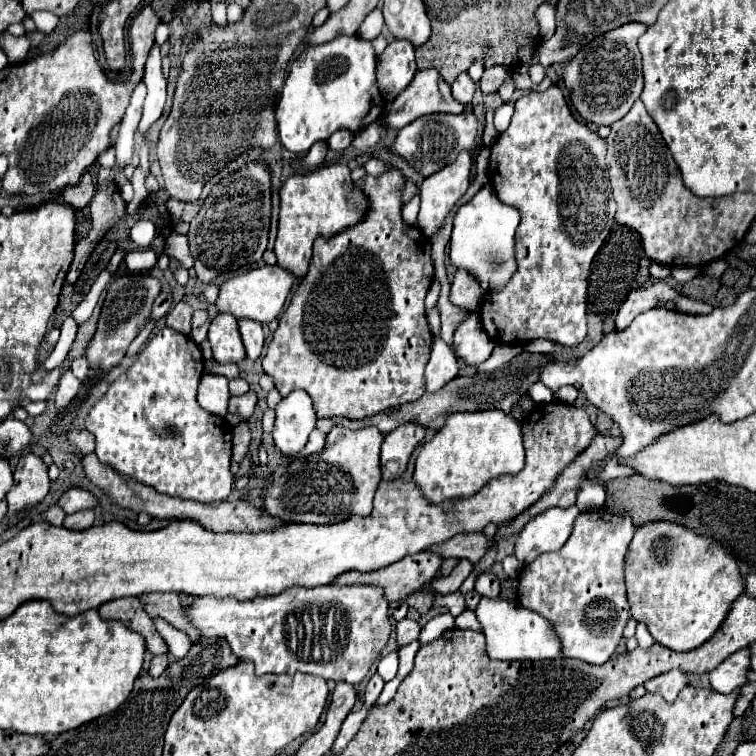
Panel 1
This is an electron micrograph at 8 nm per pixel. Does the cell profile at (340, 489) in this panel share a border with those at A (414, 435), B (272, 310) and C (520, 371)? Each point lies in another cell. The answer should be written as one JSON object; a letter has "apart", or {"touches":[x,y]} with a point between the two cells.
{"A":{"touches":[379,459]},"B":"apart","C":{"touches":[358,429]}}

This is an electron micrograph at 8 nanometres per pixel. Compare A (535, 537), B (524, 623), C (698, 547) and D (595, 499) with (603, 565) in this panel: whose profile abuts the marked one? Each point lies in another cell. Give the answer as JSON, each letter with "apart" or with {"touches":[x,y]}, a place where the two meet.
{"A":{"touches":[559,547]},"B":{"touches":[544,619]},"C":{"touches":[623,573]},"D":{"touches":[592,510]}}

